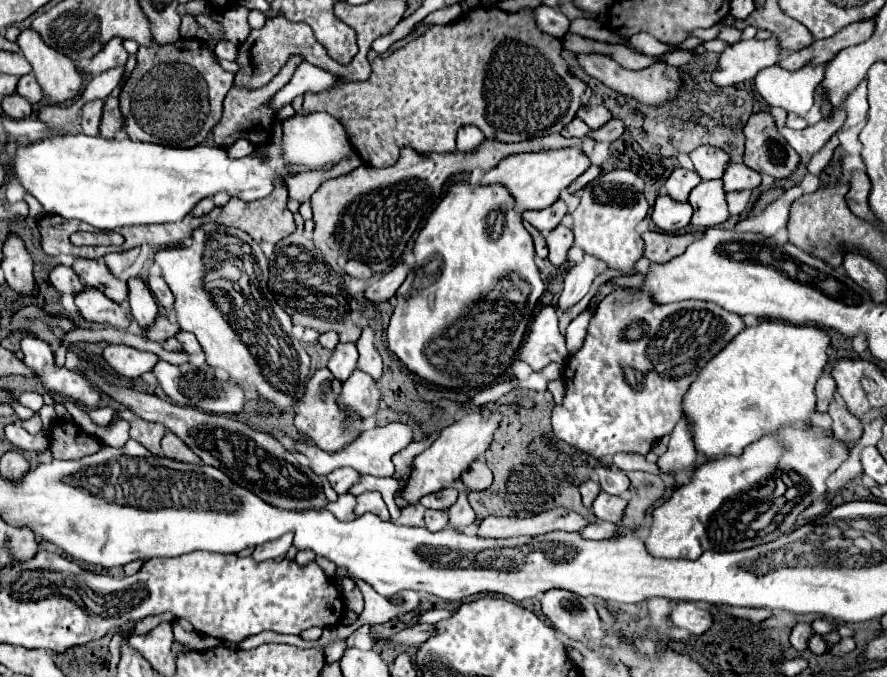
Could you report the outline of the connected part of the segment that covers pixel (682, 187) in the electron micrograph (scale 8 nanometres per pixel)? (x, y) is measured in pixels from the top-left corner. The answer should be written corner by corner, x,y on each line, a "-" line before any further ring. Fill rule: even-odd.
676,168
672,170
672,174
668,176
668,180
664,182
664,190
666,194
676,200
676,202
686,202
690,190
700,182
702,178
692,172
692,170
684,170
684,168

